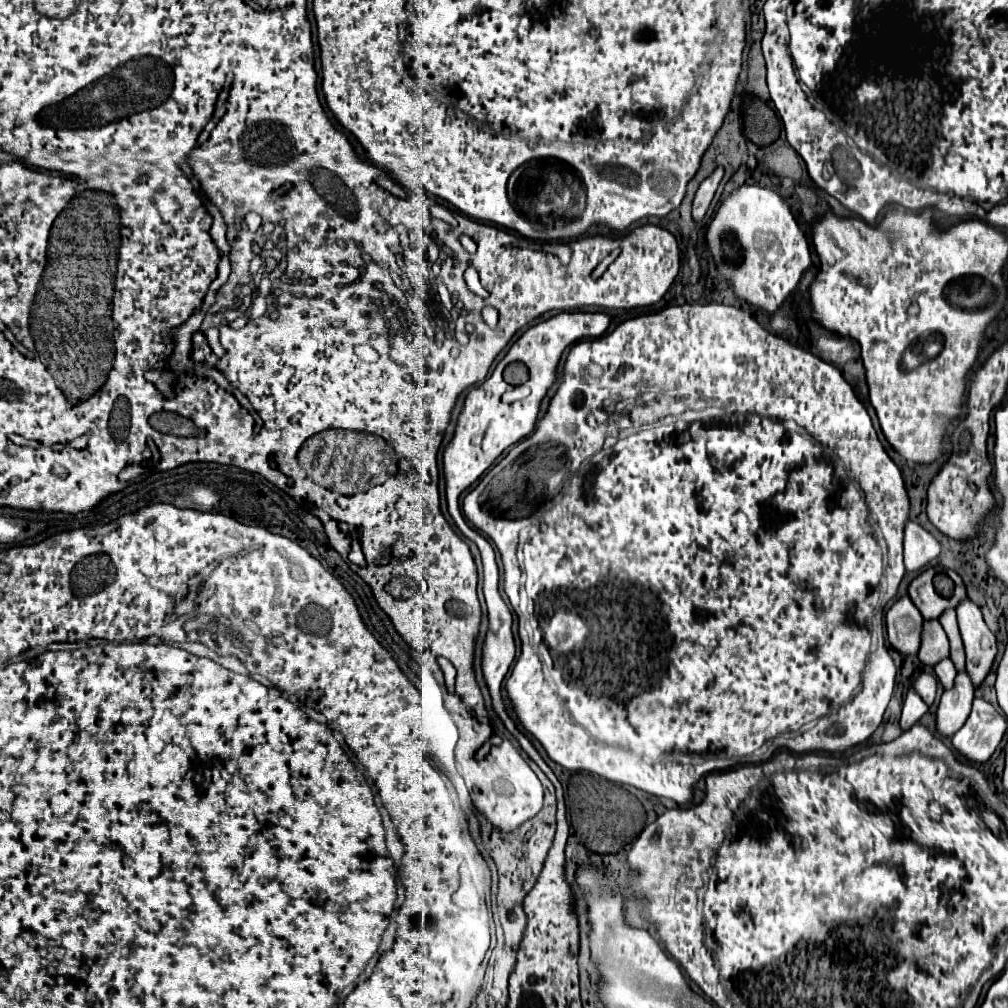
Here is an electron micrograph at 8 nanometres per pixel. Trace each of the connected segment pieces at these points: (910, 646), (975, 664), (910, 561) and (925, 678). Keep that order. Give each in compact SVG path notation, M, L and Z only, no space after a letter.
M902 596L886 614L886 628L888 640L894 650L904 656L918 654L920 640L922 640L922 624L924 618L918 608L912 604L908 596Z
M962 600L956 612L966 648L966 672L974 688L978 688L994 664L994 658L998 654L998 642L986 626L980 608L972 600Z
M908 522L904 530L904 564L908 572L922 572L940 554L940 544L916 522Z
M920 674L914 682L914 690L918 692L918 696L922 696L922 700L932 706L934 696L936 696L936 678L932 674Z

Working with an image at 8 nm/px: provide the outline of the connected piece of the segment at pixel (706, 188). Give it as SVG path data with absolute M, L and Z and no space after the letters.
M718 166L718 168L714 170L714 174L708 176L708 178L700 184L700 188L698 188L698 192L696 192L696 198L694 198L694 204L692 204L692 216L694 216L696 222L700 222L700 220L704 218L704 214L708 212L710 202L712 202L716 190L718 190L718 184L720 184L722 176L724 176L724 168Z

